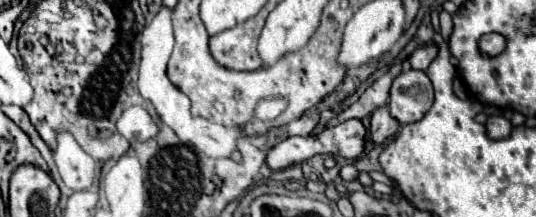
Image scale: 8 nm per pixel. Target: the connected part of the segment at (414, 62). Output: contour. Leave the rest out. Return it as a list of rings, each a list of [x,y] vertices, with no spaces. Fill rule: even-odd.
[[[430,45],[430,47],[418,47],[412,55],[410,55],[410,67],[412,69],[426,69],[430,63],[432,63],[432,59],[436,57],[436,47],[434,45]]]

